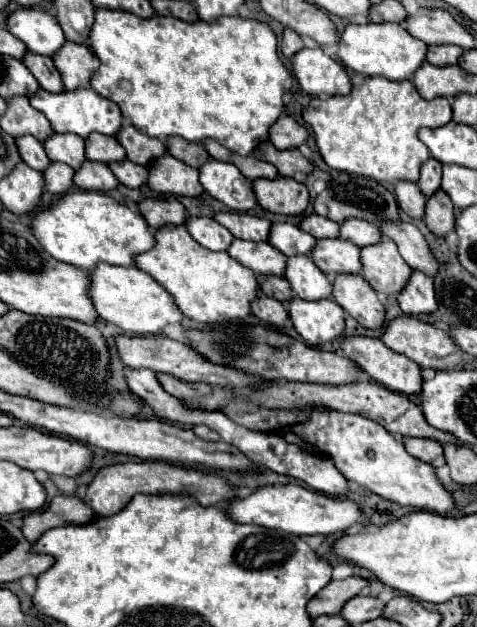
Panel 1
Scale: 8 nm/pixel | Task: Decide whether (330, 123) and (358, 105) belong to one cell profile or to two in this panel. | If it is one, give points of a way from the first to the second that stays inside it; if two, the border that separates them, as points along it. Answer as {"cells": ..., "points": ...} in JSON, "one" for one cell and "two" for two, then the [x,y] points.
{"cells":"one","points":[[344,118]]}

